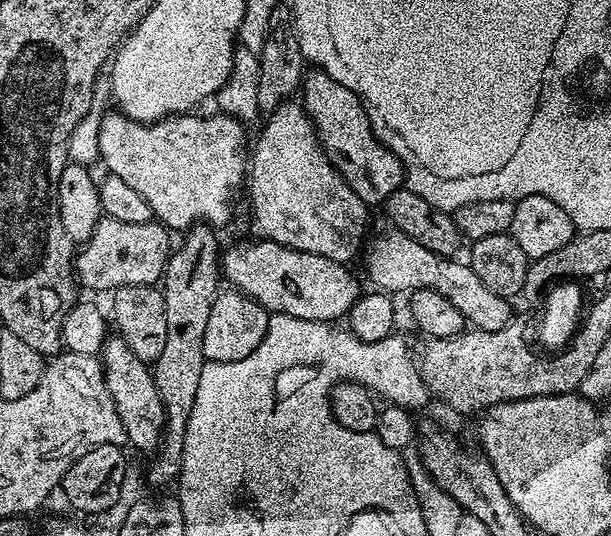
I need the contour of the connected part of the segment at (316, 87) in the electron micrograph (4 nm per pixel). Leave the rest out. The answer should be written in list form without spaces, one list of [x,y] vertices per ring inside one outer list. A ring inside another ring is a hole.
[[[310,69],[301,82],[300,102],[314,123],[318,140],[330,164],[346,178],[346,184],[352,193],[356,193],[356,197],[360,197],[360,201],[368,205],[382,205],[388,197],[392,197],[392,193],[403,190],[406,170],[387,149],[385,142],[376,138],[368,121],[368,113],[352,89],[344,89],[344,85],[328,77],[328,73]]]

